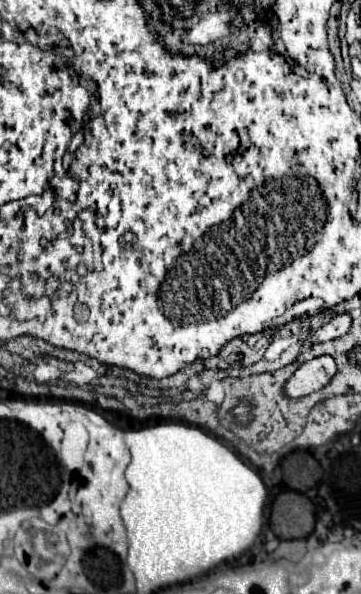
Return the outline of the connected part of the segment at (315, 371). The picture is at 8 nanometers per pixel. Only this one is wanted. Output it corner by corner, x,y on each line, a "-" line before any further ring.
322,355
302,363
296,369
296,399
322,389
324,385
328,385
328,381
332,381
334,375
336,375
336,363
332,357

